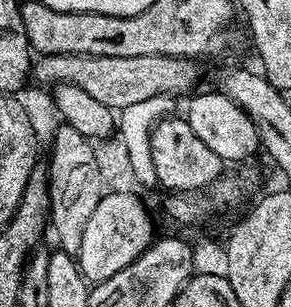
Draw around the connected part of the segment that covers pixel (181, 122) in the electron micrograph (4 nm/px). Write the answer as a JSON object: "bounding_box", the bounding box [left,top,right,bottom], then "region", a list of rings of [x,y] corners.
{"bounding_box":[150,117,226,193],"region":[[[164,117],[151,131],[150,153],[153,155],[154,173],[156,182],[160,187],[165,187],[168,193],[200,193],[212,187],[217,179],[221,178],[226,171],[225,160],[210,149],[210,145],[205,145],[198,136],[194,134],[194,129],[190,129],[187,118]]]}

